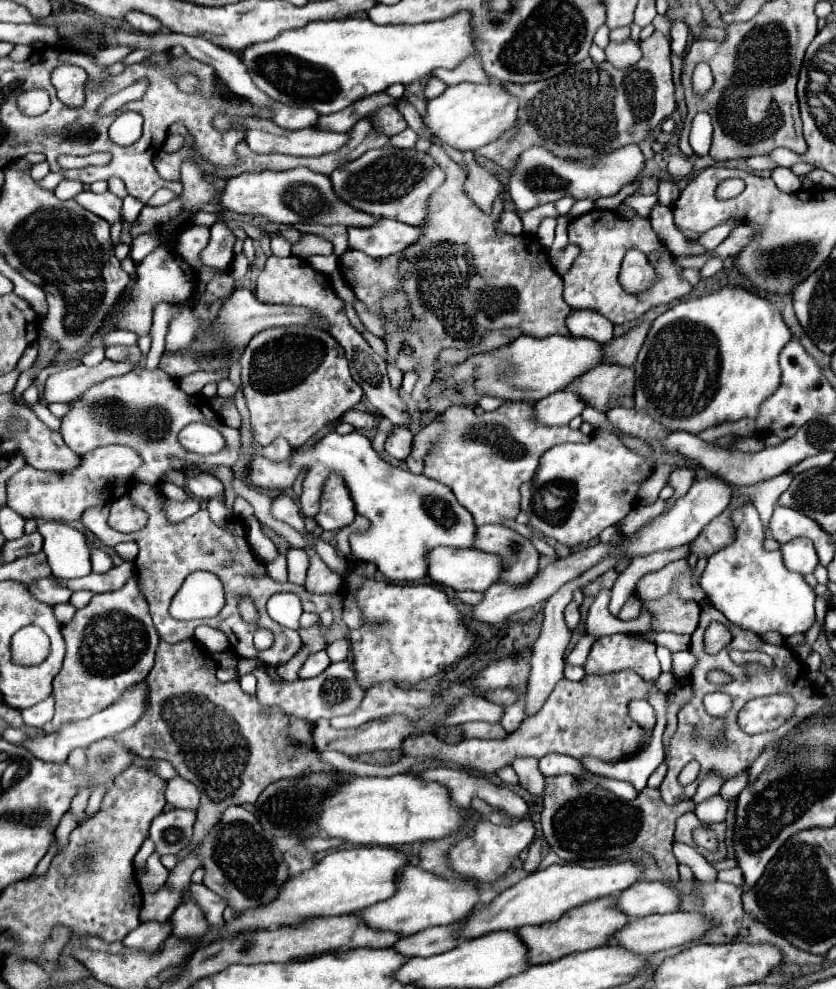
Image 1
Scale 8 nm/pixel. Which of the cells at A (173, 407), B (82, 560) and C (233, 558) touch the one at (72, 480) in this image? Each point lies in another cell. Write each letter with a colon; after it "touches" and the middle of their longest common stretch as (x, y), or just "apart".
A: touches (116, 444)
B: touches (55, 521)
C: touches (92, 507)

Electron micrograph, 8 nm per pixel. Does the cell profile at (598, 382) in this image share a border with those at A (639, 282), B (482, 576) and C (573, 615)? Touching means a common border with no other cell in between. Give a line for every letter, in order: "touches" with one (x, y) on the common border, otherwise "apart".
A: apart
B: apart
C: apart

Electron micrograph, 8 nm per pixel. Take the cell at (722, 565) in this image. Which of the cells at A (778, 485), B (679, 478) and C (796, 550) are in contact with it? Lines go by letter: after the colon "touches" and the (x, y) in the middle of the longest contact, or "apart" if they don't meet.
A: touches (759, 517)
B: apart
C: touches (787, 567)

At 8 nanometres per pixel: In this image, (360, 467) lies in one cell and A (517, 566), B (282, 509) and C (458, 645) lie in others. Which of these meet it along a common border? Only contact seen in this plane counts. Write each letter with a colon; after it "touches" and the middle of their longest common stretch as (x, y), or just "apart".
A: touches (474, 536)
B: touches (300, 509)
C: touches (404, 582)

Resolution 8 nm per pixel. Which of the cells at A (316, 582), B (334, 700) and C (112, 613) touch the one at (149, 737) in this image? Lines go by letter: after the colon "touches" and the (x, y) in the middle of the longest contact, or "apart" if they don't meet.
A: apart
B: touches (282, 709)
C: touches (153, 660)

